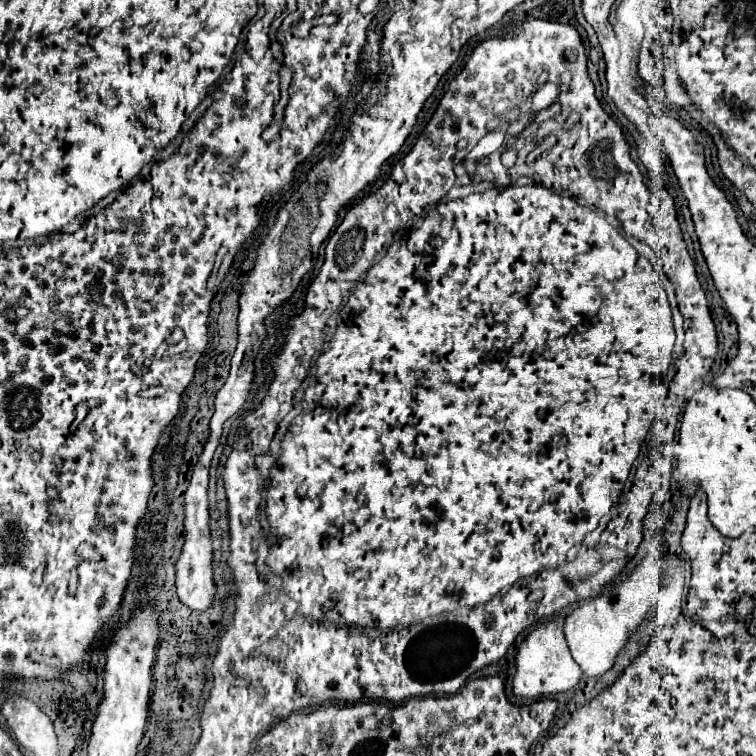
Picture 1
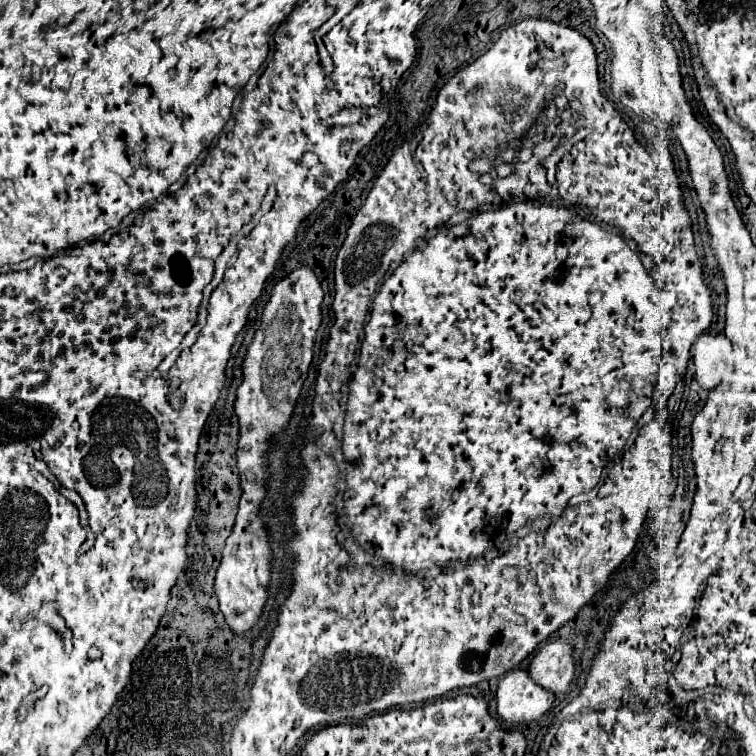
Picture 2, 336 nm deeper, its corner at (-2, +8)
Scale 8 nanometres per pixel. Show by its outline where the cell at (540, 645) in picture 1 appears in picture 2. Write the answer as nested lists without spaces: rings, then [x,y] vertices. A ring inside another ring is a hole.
[[[528,670],[508,672],[498,686],[498,716],[508,722],[532,722],[552,708],[556,694],[534,684]]]

